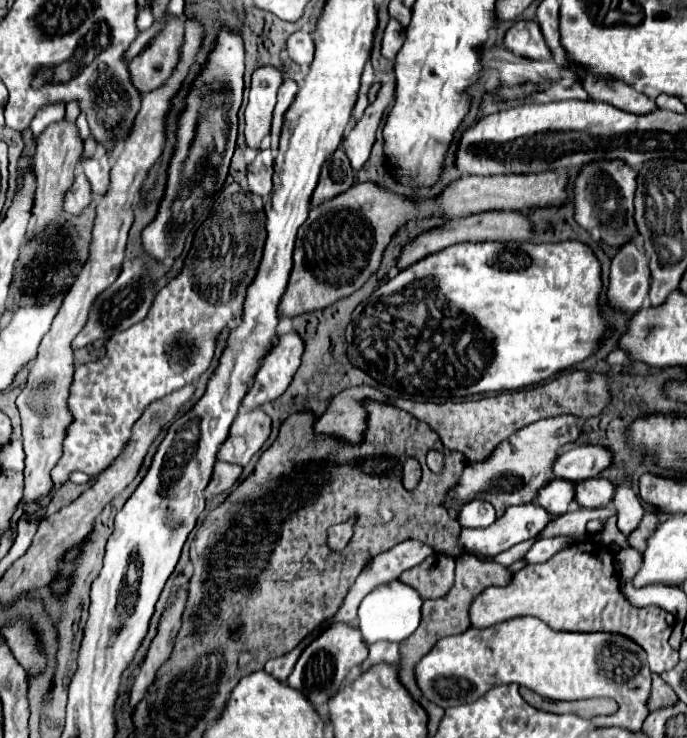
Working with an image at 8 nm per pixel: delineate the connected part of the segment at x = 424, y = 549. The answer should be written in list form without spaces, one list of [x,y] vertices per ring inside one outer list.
[[[407,540],[401,542],[397,546],[393,546],[391,550],[387,550],[385,554],[379,554],[373,558],[373,564],[369,570],[363,570],[359,574],[359,578],[355,580],[355,584],[351,586],[347,598],[343,600],[343,606],[337,610],[337,614],[333,616],[333,622],[329,622],[325,628],[333,626],[335,622],[347,622],[347,624],[355,624],[357,620],[357,608],[359,602],[379,584],[387,584],[391,580],[397,580],[401,572],[421,564],[428,556],[434,554],[434,550],[419,542],[419,540]]]

